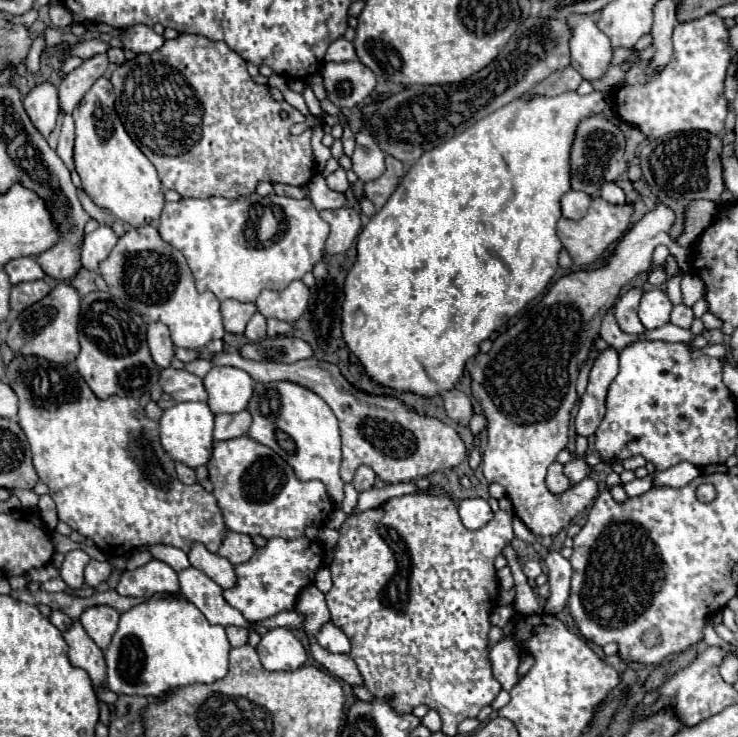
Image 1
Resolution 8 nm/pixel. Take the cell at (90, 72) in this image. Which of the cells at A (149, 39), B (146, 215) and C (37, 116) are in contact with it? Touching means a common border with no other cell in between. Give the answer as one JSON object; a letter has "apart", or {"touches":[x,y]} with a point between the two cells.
{"A":"apart","B":{"touches":[86,92]},"C":{"touches":[58,101]}}

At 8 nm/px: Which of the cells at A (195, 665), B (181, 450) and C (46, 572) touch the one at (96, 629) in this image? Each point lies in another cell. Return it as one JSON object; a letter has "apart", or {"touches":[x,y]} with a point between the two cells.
{"A":{"touches":[114,632]},"B":"apart","C":"apart"}

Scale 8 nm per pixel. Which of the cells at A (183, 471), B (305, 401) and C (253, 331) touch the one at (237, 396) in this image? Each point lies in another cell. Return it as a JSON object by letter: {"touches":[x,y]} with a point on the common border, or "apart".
{"A":"apart","B":{"touches":[252,396]},"C":"apart"}

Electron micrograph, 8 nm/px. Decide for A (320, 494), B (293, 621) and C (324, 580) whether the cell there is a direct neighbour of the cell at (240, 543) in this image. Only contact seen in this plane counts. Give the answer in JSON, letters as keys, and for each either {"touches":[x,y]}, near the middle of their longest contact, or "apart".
{"A":{"touches":[240,532]},"B":"apart","C":"apart"}

